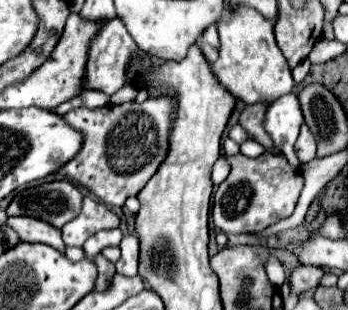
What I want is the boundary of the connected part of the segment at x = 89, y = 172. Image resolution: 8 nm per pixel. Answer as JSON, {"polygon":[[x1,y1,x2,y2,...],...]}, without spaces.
{"polygon":[[169,96,149,98,143,104,107,104,103,108,77,108,63,116,71,128,83,134,83,146,71,162,57,170,57,174,73,178,77,184,91,190,107,206,123,206,129,196,137,196,139,188,157,172,167,154,167,140,171,130,171,112,175,100]]}

